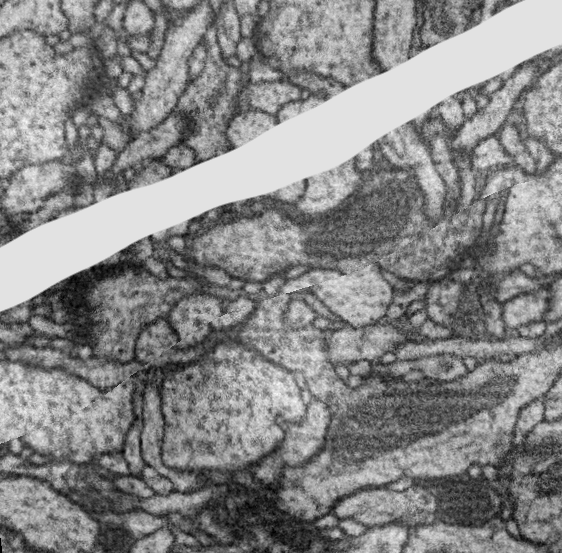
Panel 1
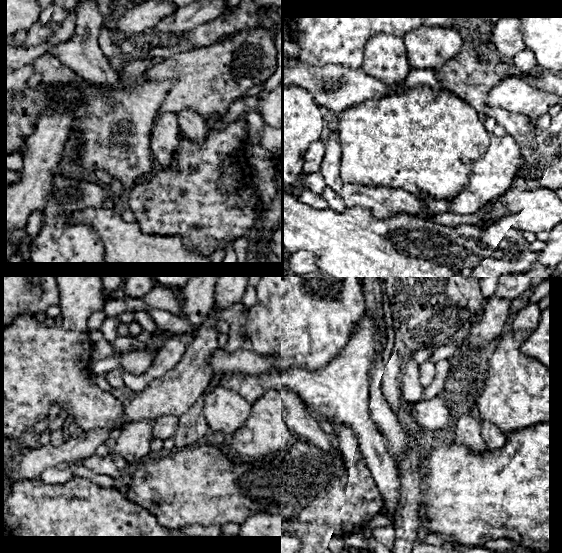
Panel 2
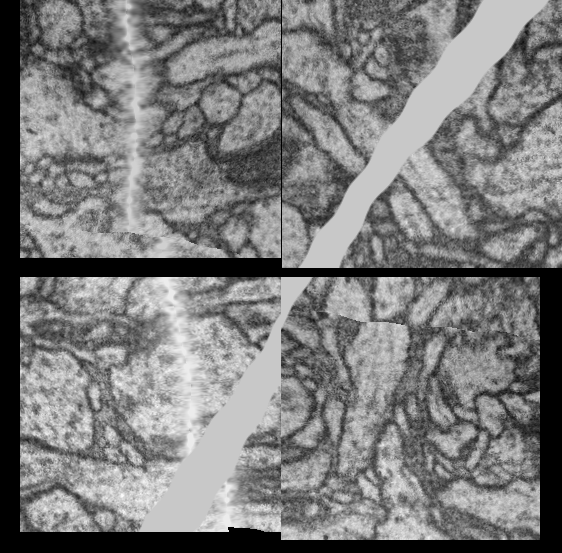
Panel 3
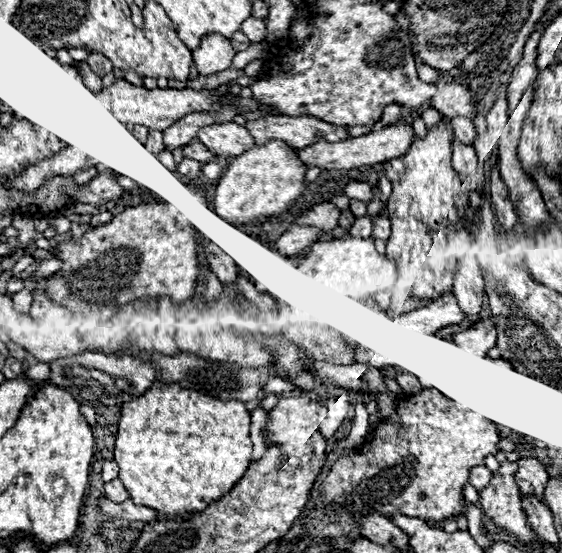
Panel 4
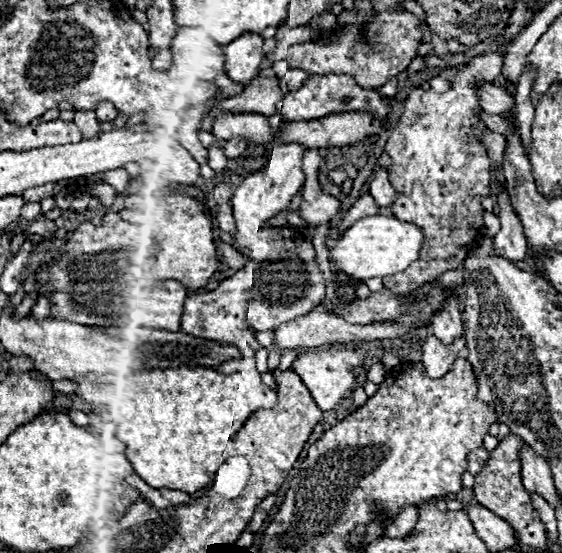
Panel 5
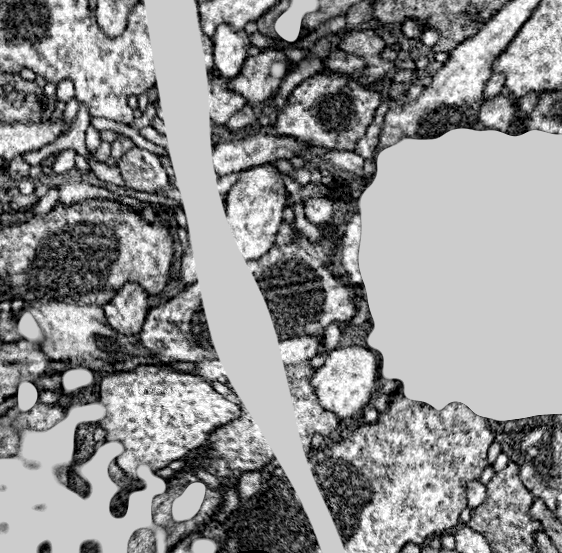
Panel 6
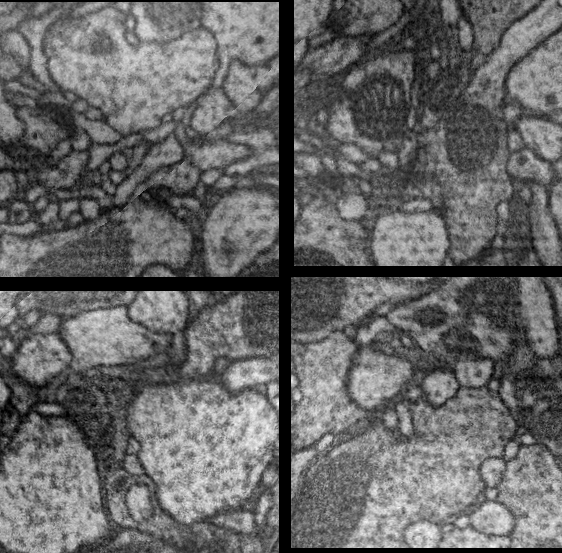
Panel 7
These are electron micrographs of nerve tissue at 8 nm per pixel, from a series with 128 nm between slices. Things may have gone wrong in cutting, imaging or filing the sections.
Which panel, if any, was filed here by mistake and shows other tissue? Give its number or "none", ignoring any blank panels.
none

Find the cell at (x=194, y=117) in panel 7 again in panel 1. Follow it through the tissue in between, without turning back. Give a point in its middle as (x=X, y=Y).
(x=252, y=130)

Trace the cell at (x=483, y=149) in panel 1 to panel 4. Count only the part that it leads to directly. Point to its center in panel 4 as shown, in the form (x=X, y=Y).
(x=371, y=150)

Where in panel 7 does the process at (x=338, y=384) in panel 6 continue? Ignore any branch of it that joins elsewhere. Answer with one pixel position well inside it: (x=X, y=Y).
(x=377, y=377)

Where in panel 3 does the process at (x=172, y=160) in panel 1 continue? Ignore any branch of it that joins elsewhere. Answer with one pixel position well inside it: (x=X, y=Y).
(x=172, y=126)

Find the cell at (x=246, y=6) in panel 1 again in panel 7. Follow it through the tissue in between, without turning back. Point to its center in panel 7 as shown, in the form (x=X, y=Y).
(x=245, y=84)

